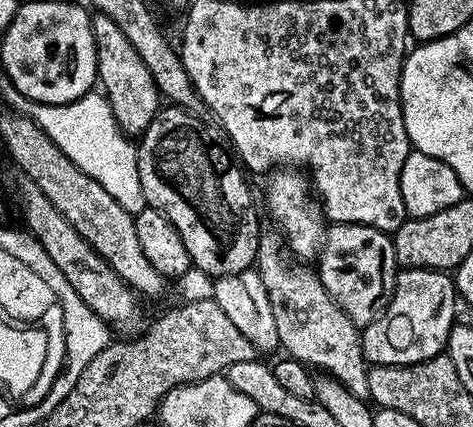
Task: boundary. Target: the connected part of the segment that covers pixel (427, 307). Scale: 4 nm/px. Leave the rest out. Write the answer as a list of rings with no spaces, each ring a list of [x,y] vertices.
[[[405,268],[397,275],[397,285],[387,305],[378,313],[377,319],[361,330],[363,356],[373,366],[414,366],[426,362],[442,353],[449,345],[449,334],[453,331],[457,314],[456,281],[443,270]]]

